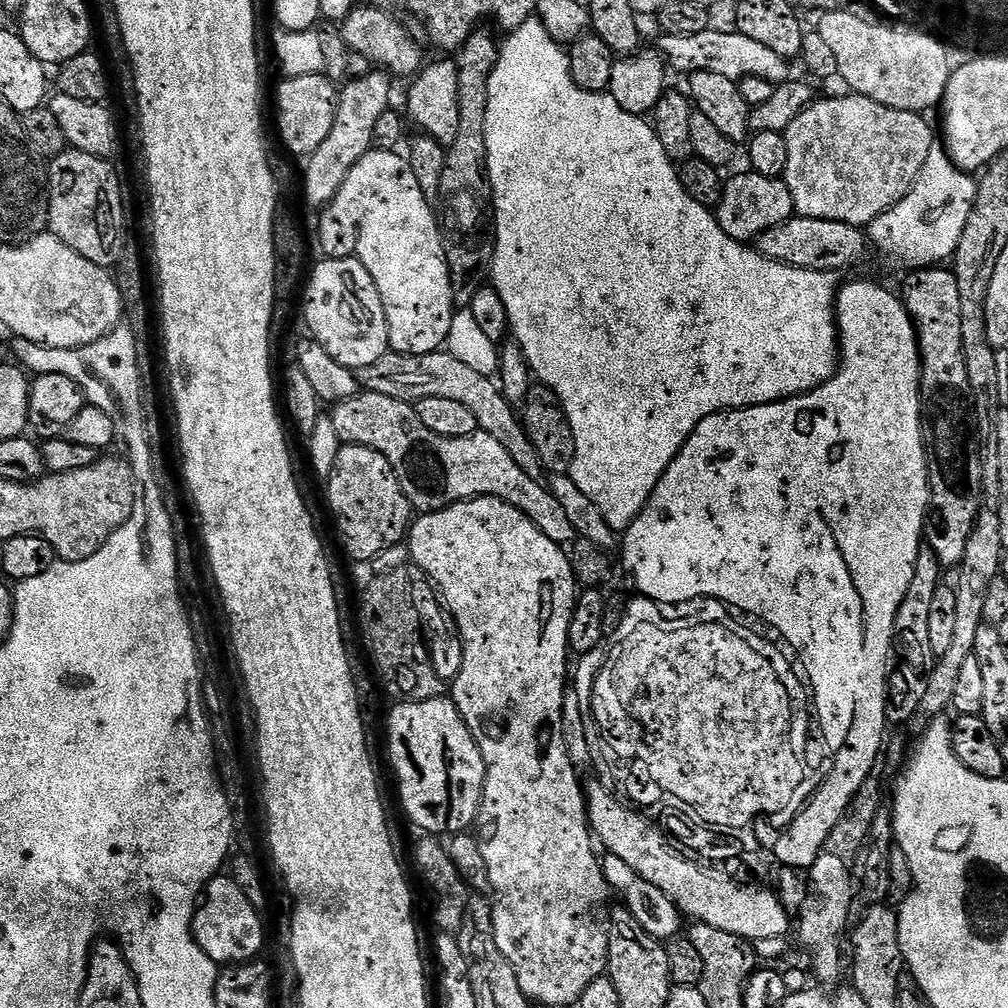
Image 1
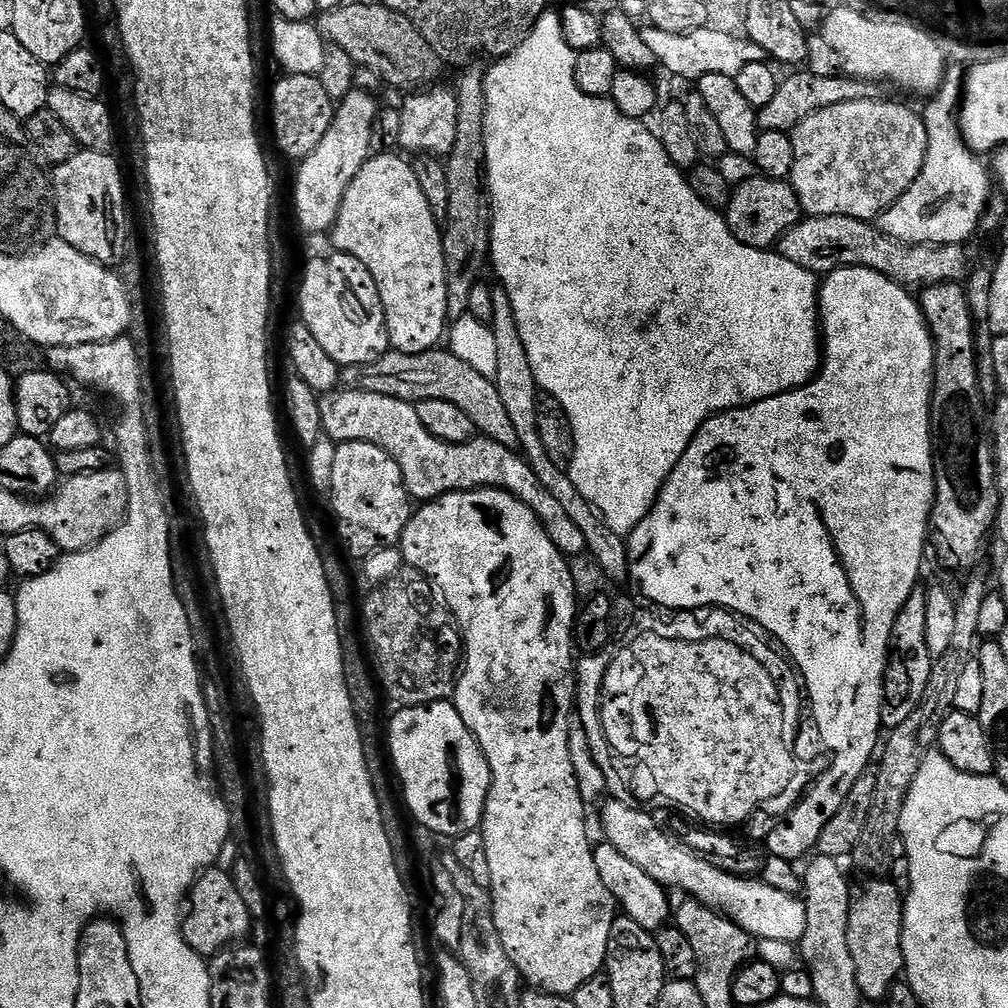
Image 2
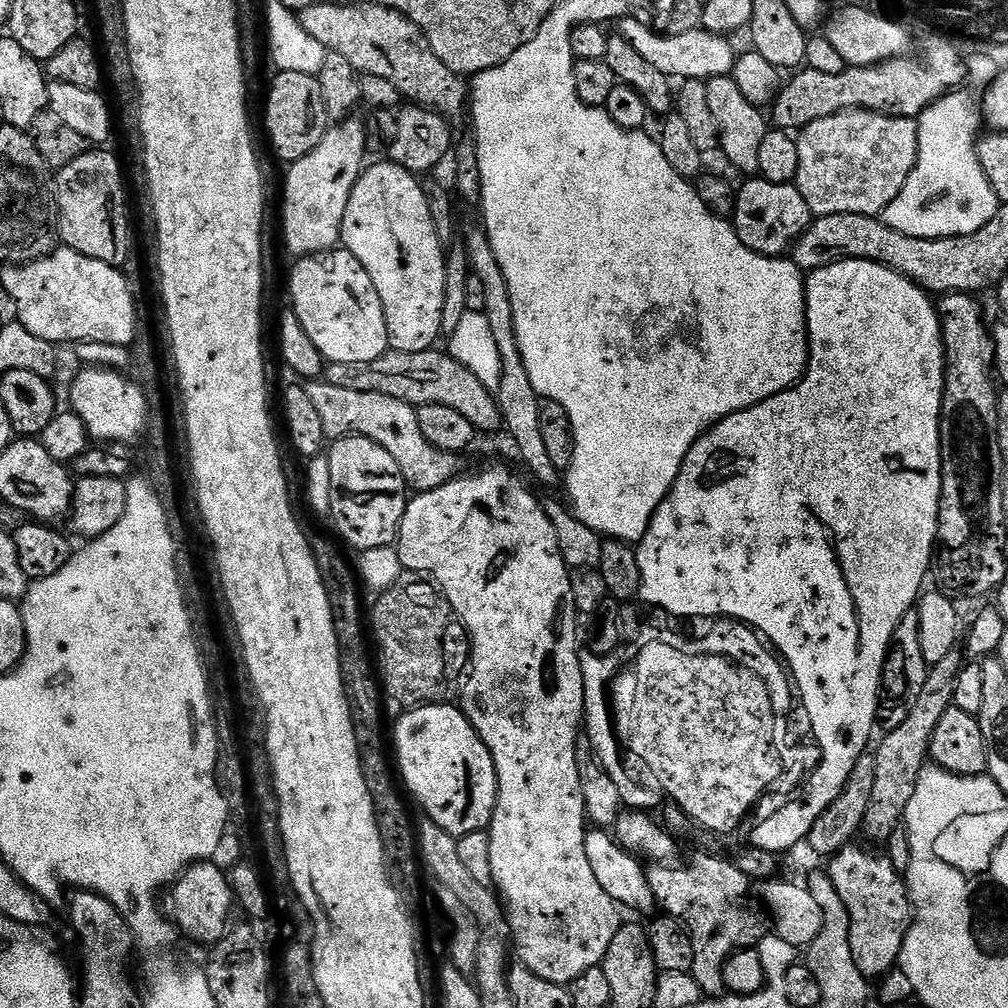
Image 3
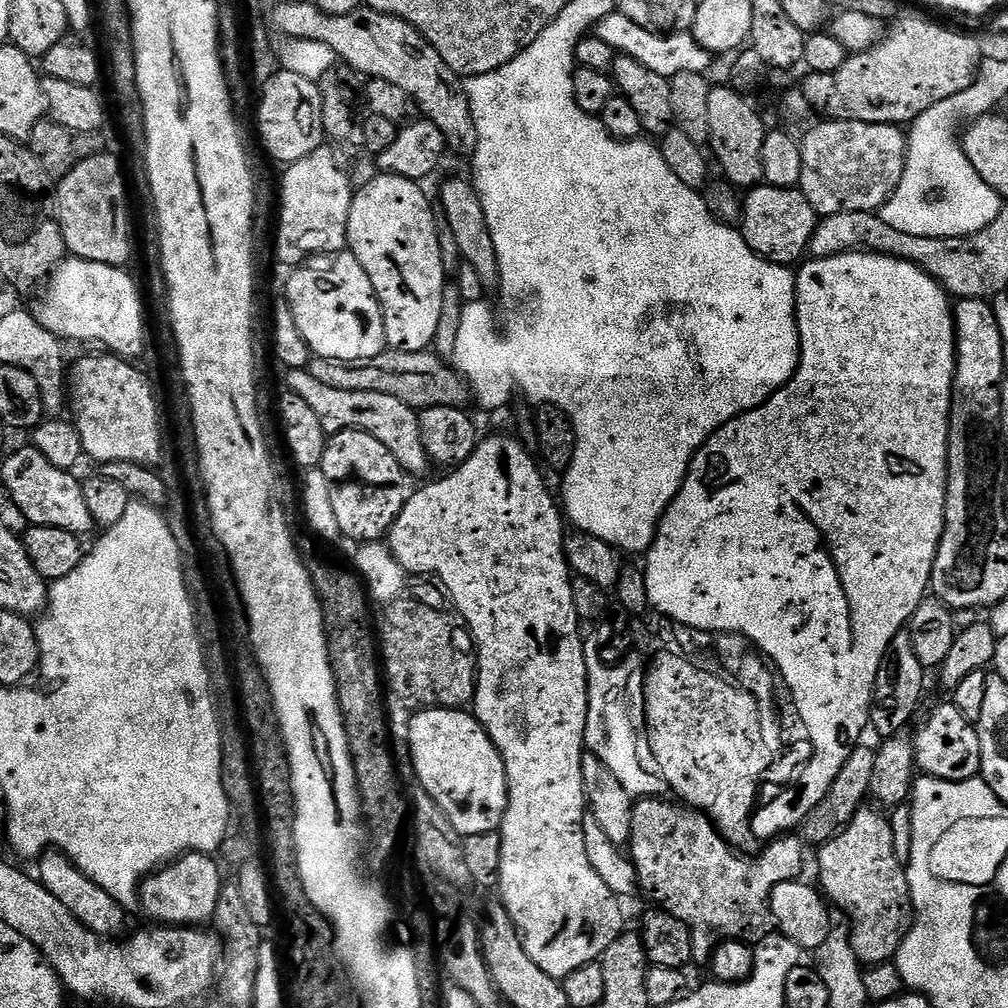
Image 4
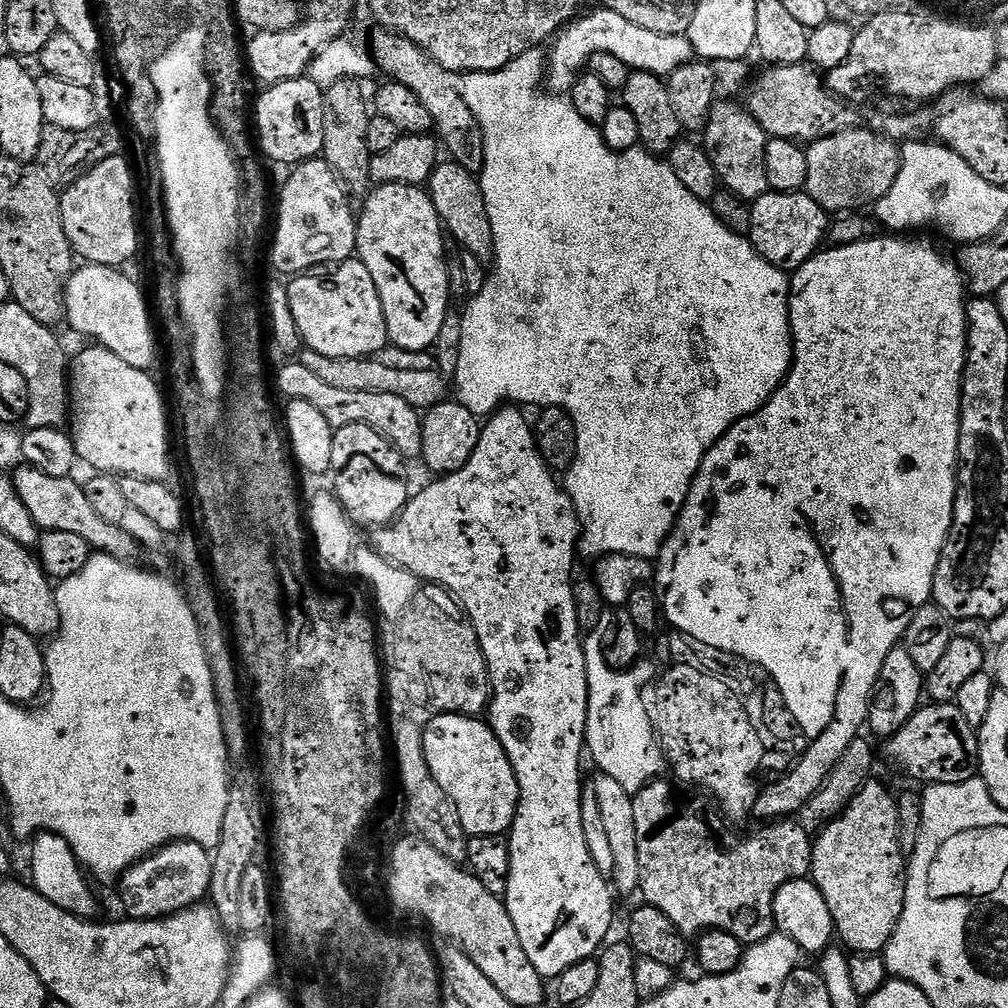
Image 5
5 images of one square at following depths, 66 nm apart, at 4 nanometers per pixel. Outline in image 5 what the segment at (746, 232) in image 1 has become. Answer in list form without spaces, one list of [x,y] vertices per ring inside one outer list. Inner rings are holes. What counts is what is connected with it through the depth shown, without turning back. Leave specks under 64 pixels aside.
[[[769,190],[766,194],[758,197],[757,200],[751,201],[750,207],[752,213],[750,214],[750,230],[748,231],[747,239],[762,259],[789,274],[795,272],[811,256],[821,251],[822,245],[825,243],[823,240],[826,240],[829,235],[829,213],[825,212],[822,206],[818,206],[818,202],[814,202],[814,198],[810,198],[807,191],[774,192]]]

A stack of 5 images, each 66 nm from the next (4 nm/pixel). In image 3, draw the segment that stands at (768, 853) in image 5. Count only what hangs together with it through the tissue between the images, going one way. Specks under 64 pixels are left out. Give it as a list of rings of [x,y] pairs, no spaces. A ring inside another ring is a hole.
[[[704,854],[708,856],[696,856],[689,864],[684,864],[681,868],[676,866],[652,866],[647,869],[650,890],[654,890],[654,898],[657,905],[667,915],[680,921],[690,934],[694,942],[694,966],[692,967],[692,977],[694,982],[698,982],[701,993],[708,998],[716,998],[725,991],[724,967],[726,962],[735,952],[740,952],[743,948],[756,948],[769,935],[770,924],[764,920],[748,905],[748,885],[750,879],[743,873],[731,859],[723,860],[720,854]]]

